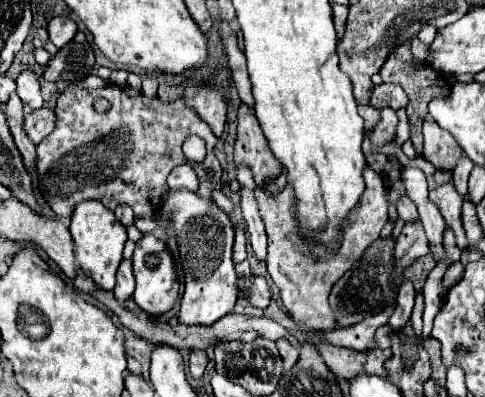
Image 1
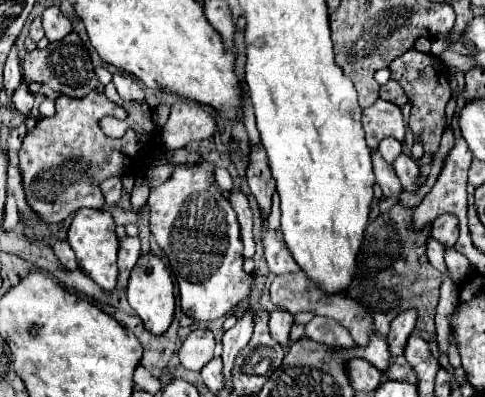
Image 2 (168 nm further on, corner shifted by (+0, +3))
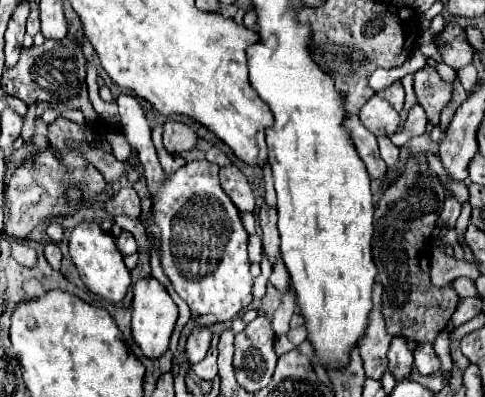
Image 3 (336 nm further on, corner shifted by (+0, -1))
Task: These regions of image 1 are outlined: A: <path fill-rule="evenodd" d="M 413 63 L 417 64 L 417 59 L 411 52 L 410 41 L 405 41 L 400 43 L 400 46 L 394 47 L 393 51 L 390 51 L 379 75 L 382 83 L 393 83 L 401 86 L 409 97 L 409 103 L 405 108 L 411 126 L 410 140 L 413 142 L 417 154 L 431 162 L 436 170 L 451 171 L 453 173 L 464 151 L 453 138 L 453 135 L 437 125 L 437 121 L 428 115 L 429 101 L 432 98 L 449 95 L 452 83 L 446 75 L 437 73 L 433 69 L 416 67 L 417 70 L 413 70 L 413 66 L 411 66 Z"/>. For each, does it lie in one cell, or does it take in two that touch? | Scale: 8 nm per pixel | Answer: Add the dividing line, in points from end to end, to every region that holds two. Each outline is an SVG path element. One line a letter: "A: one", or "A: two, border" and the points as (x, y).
A: two, border (428, 115), (421, 124), (423, 136), (421, 155)

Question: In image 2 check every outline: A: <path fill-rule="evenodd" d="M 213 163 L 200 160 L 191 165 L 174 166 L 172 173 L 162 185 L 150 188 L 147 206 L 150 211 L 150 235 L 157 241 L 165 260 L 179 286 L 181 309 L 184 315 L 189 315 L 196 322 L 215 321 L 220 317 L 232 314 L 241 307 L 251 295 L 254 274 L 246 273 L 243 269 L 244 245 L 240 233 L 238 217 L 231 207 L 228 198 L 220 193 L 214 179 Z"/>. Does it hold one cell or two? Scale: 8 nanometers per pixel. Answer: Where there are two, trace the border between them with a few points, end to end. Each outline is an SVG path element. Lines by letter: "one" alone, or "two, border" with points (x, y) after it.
A: one

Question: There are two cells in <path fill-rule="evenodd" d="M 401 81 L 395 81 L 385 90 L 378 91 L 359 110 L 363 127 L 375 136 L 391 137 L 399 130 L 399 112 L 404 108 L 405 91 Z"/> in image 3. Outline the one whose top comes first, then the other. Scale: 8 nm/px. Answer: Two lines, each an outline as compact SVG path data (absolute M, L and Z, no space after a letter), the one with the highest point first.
M395 81L385 90L378 91L377 94L388 101L388 103L393 107L393 110L400 112L404 107L405 91L404 87L401 85L401 81Z
M377 93L361 107L358 116L361 125L375 136L391 137L401 125L399 112Z

